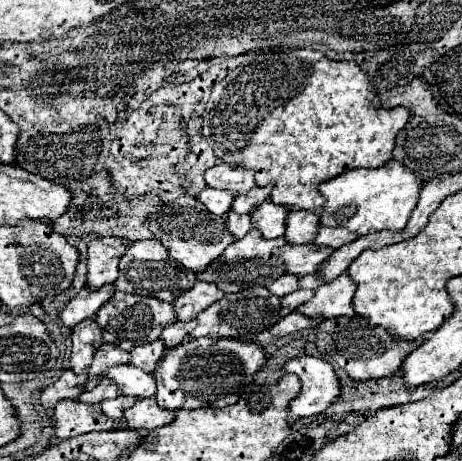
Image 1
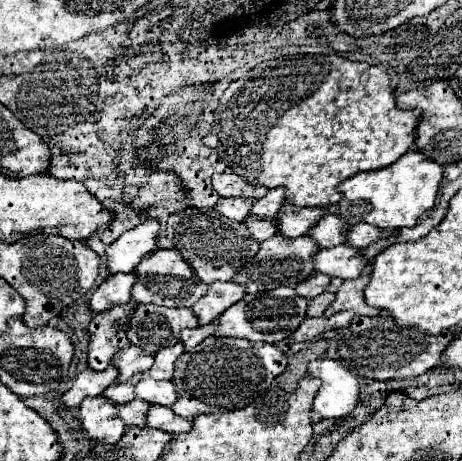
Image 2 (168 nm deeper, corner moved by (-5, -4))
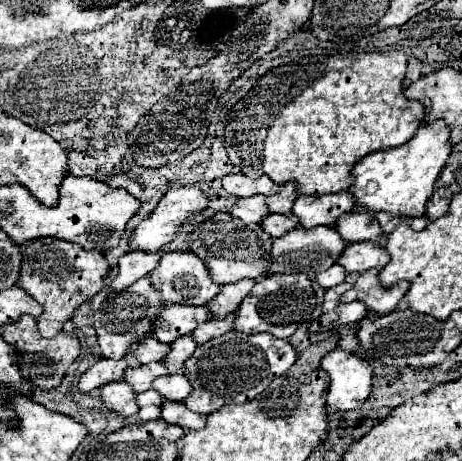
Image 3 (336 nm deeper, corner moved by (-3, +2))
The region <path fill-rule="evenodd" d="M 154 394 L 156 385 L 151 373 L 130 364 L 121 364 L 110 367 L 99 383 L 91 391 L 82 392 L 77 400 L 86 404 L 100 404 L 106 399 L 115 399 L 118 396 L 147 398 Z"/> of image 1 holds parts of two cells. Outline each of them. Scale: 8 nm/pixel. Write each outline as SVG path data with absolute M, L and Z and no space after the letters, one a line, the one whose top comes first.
M130 364L110 367L102 377L115 383L120 396L147 398L156 394L155 379L152 374Z
M102 377L91 391L85 390L80 394L80 397L77 397L77 400L86 404L100 404L106 399L115 399L118 396L120 393L115 383Z

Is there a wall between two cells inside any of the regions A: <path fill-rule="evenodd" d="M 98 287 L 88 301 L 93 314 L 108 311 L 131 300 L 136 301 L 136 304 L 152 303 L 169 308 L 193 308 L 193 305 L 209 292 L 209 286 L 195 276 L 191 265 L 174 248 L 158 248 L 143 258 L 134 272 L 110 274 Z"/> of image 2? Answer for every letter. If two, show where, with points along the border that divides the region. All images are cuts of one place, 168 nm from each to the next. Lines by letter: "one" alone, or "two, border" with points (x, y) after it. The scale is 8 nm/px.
A: two, border (134, 272), (136, 279), (130, 289), (132, 299)

